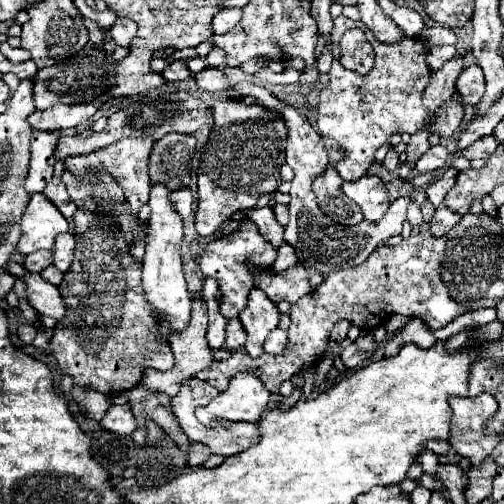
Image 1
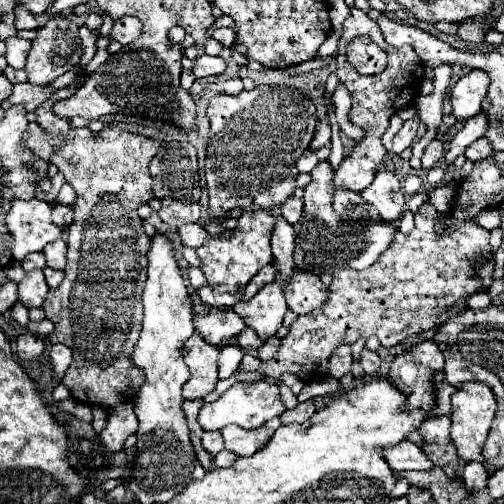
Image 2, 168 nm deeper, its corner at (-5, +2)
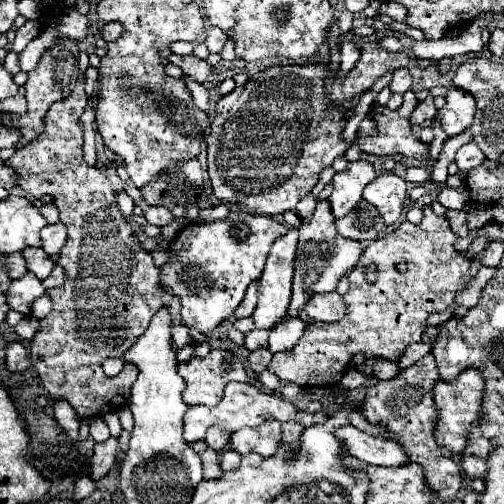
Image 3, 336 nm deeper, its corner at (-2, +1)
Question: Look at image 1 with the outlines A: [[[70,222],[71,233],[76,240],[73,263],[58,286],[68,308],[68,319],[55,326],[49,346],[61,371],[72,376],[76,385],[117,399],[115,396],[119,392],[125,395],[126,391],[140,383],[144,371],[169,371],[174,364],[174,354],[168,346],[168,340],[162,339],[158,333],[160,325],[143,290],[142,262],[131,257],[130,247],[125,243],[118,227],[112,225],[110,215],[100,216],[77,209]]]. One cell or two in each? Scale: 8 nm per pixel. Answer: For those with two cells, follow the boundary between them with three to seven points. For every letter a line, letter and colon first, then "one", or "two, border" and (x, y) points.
A: one

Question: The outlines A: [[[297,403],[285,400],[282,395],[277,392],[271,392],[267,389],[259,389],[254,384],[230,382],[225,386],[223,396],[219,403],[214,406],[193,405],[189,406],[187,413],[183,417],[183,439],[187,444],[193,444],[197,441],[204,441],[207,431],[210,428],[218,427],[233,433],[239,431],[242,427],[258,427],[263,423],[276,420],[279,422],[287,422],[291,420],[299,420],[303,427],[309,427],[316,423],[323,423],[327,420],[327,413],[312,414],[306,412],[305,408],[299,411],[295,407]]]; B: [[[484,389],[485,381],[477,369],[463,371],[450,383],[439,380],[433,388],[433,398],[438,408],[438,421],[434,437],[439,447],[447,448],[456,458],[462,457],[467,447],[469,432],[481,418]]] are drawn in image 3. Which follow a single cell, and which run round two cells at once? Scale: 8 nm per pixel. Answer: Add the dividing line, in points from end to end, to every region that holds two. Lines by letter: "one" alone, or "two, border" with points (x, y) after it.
A: one
B: one

